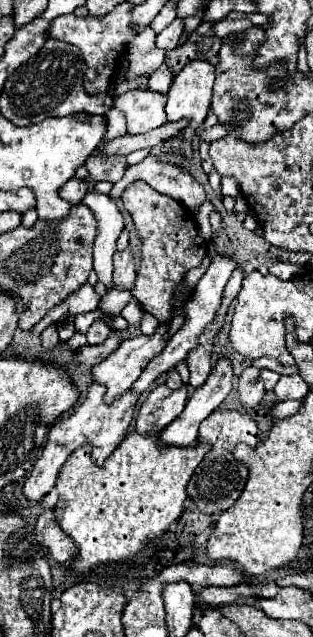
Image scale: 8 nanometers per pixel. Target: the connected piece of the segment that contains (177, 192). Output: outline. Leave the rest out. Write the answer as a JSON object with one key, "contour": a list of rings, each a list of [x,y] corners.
{"contour":[[[146,157],[142,163],[128,167],[124,177],[118,183],[114,183],[110,197],[118,199],[130,183],[140,181],[140,179],[146,181],[158,193],[170,195],[178,203],[184,203],[192,213],[196,213],[198,207],[206,201],[204,187],[188,171],[172,163],[158,161],[156,157]]]}

